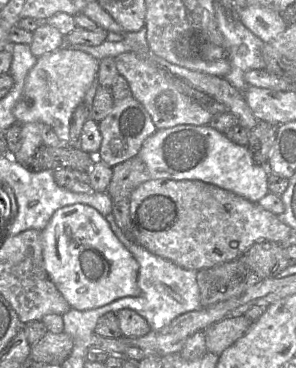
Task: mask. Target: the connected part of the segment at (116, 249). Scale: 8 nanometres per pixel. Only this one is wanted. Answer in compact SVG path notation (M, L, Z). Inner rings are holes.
M78 203L55 211L41 231L41 242L44 267L71 308L90 310L135 295L139 264L93 207Z

